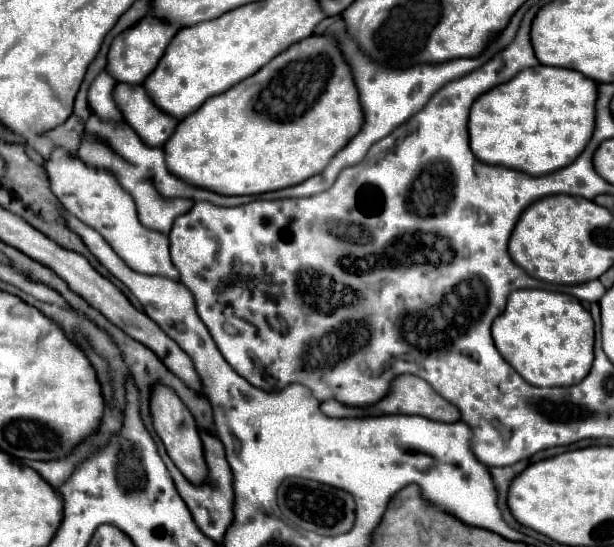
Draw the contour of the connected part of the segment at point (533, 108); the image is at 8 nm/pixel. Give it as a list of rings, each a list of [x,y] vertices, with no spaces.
[[[535,66],[513,80],[481,94],[469,118],[473,154],[485,164],[507,166],[531,176],[545,176],[571,164],[595,130],[597,84],[567,68]]]

